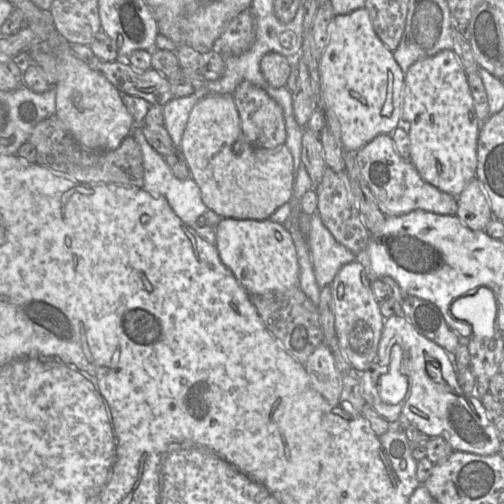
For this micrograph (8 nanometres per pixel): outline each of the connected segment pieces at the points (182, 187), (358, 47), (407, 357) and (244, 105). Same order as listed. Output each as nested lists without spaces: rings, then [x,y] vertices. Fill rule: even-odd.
[[[121,94],[121,99],[127,108],[128,112],[132,115],[135,122],[135,127],[131,130],[131,135],[140,146],[143,158],[143,189],[153,195],[160,196],[166,200],[172,211],[187,225],[194,229],[194,231],[205,241],[216,246],[216,228],[213,224],[207,222],[204,226],[197,224],[197,218],[203,215],[209,209],[203,202],[200,189],[191,177],[188,179],[177,178],[167,165],[162,157],[145,139],[142,132],[143,120],[151,107],[151,103],[143,98],[131,96],[128,94]]]
[[[365,7],[348,14],[335,15],[331,22],[329,41],[318,66],[320,96],[341,125],[341,140],[346,152],[357,152],[377,136],[390,134],[401,120],[405,73],[375,33]]]
[[[402,315],[386,318],[378,345],[376,363],[379,366],[389,365],[392,347],[397,344],[401,349],[400,367],[389,369],[392,376],[402,381],[405,387],[405,403],[402,409],[402,419],[416,426],[421,432],[432,437],[442,437],[454,451],[463,451],[479,455],[492,455],[499,452],[501,440],[493,420],[491,420],[480,399],[467,395],[459,386],[453,357],[442,347],[421,335],[413,325]]]
[[[242,81],[232,93],[246,140],[258,148],[272,149],[286,142],[282,107],[262,88]]]

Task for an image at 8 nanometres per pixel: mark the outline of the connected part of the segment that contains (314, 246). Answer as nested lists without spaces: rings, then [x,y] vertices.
[[[318,213],[310,215],[306,241],[316,281],[320,288],[330,286],[344,265],[356,261],[357,256],[334,239],[323,225]]]

